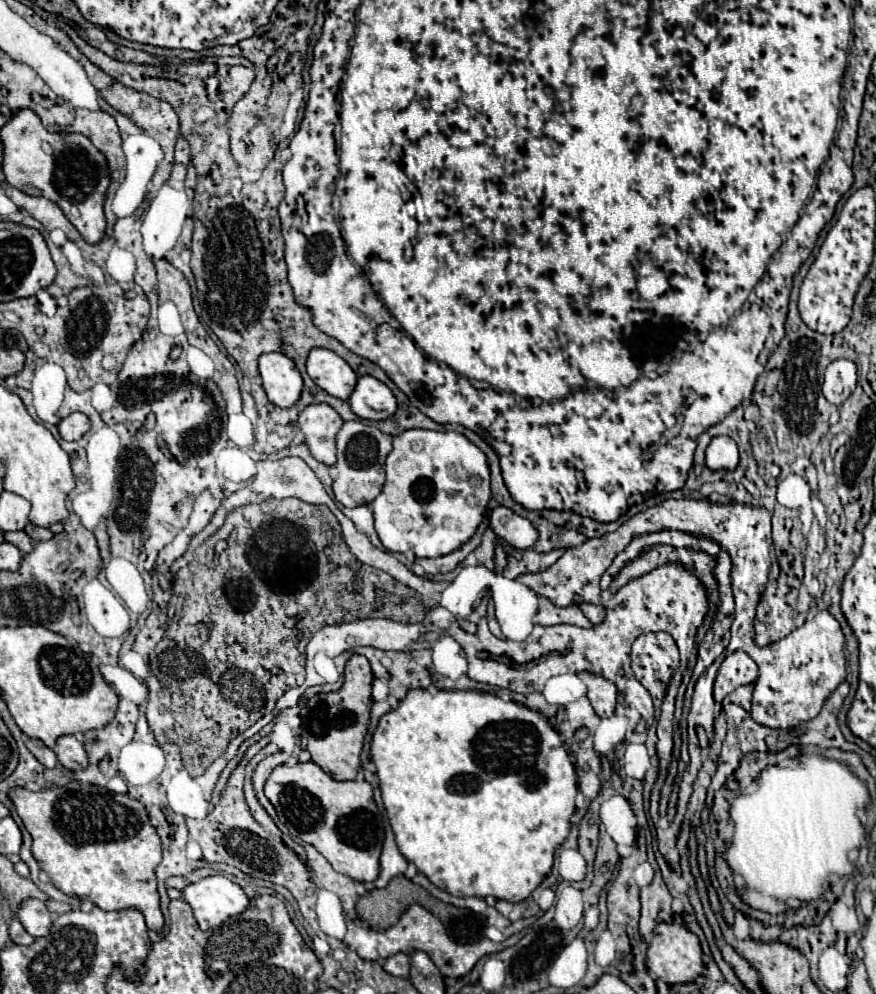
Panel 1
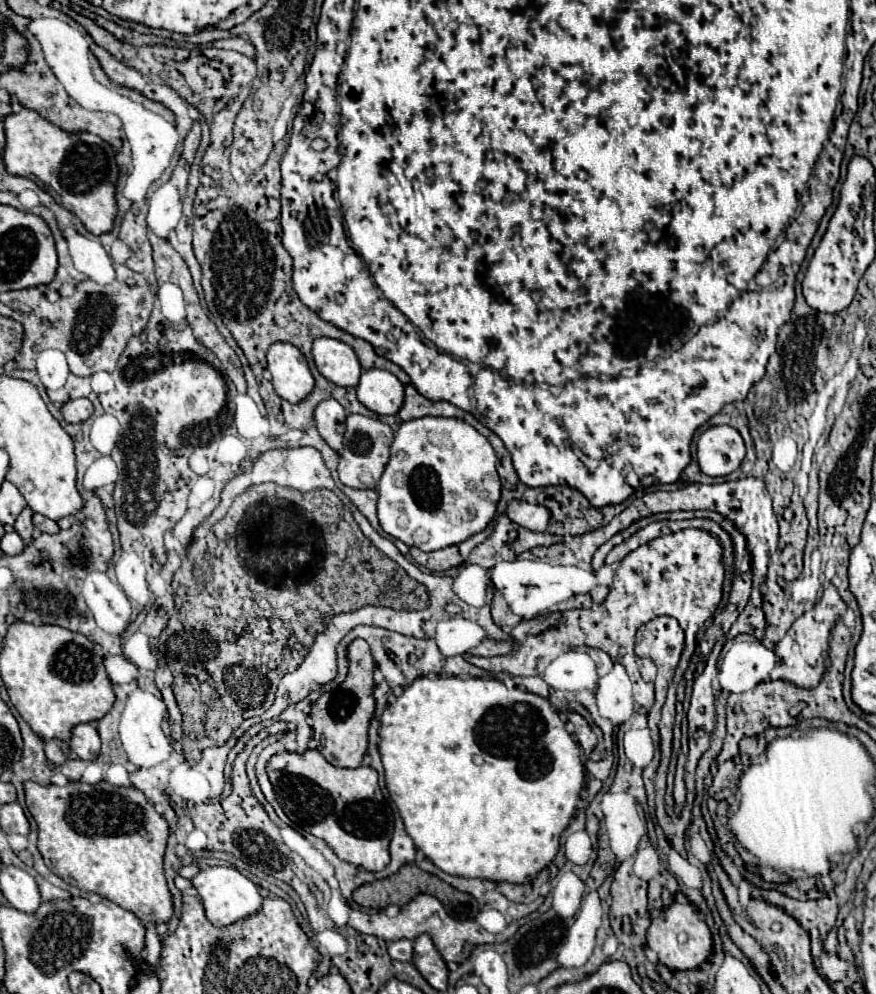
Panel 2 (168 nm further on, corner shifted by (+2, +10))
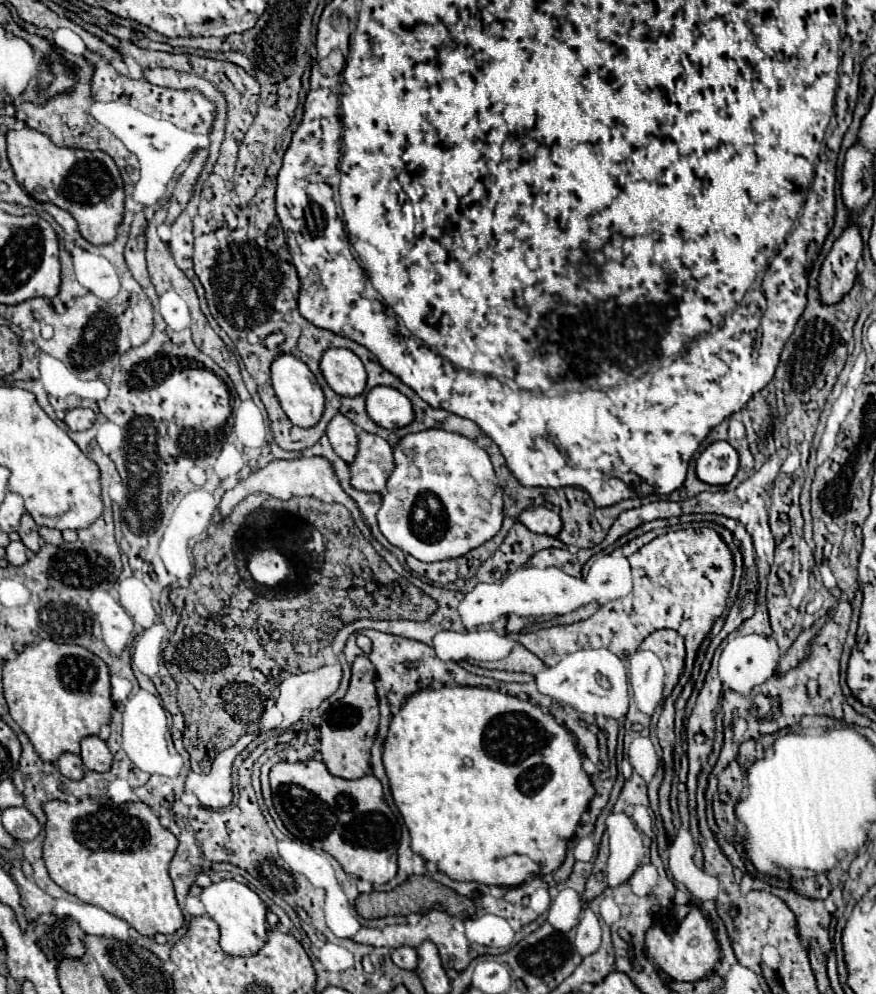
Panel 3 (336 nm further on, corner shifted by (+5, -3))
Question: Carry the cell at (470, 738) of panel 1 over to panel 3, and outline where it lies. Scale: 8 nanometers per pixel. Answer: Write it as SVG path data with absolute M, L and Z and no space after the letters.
M463 685L421 689L413 693L399 709L399 713L393 717L387 739L383 743L383 765L389 777L389 787L395 805L409 829L411 849L417 855L421 855L425 861L435 863L439 871L451 877L453 881L477 881L483 885L497 885L497 887L517 887L535 875L553 873L563 863L567 853L567 841L573 837L581 815L585 813L591 797L595 795L589 775L579 765L579 757L581 755L577 755L577 747L571 739L571 733L565 727L561 727L553 719L553 715L549 715L543 707L493 689Z

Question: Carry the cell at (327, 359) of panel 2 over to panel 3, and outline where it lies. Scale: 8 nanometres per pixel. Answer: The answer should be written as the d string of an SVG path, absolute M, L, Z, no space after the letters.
M327 349L321 357L325 383L343 397L357 397L365 391L367 373L361 359L349 349Z

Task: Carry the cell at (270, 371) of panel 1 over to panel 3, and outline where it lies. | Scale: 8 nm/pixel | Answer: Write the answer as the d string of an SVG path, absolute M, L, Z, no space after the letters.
M279 355L271 365L271 381L277 393L277 399L293 425L313 427L321 419L323 405L325 405L323 391L317 379L313 377L313 373L309 371L309 367L301 359L297 359L295 355Z

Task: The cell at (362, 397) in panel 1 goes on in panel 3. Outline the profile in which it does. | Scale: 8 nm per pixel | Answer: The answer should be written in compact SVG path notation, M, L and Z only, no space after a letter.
M373 387L365 397L367 415L385 429L405 427L413 421L411 401L393 387Z

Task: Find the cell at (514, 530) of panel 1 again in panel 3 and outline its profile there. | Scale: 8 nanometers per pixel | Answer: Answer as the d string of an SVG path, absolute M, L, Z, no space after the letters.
M529 507L519 515L519 521L537 535L557 535L561 531L561 519L547 507Z

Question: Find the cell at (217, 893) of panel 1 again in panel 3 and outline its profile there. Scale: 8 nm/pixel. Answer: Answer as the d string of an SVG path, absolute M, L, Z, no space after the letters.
M225 879L219 883L211 883L205 887L199 895L201 903L205 905L209 917L219 925L221 931L221 949L229 955L253 955L265 945L267 939L267 923L265 915L267 907L263 907L263 901L255 891L251 891L247 885L235 881L235 879Z

